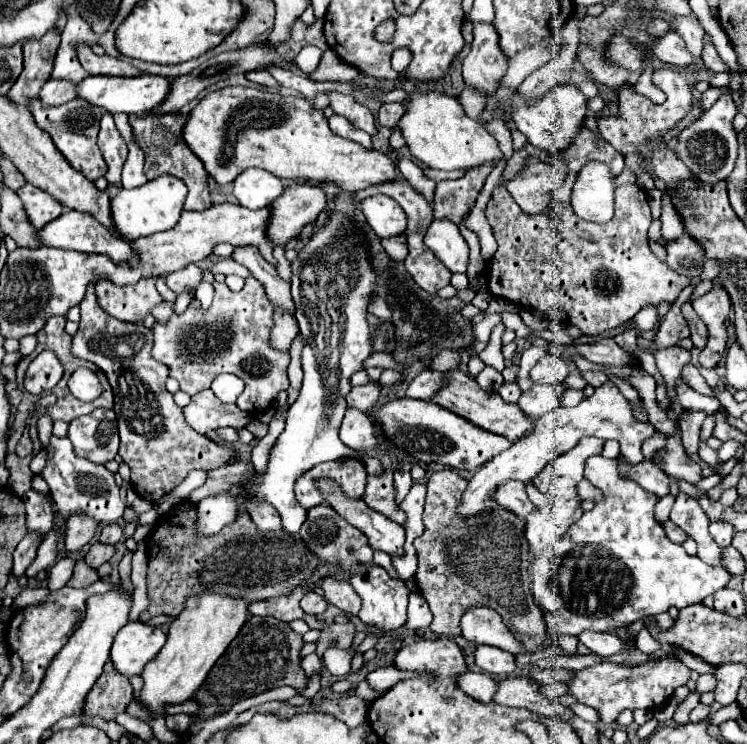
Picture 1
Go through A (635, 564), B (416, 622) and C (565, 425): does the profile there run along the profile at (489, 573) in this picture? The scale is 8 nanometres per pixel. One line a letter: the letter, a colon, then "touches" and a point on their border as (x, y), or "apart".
A: touches (535, 603)
B: touches (428, 607)
C: touches (472, 516)

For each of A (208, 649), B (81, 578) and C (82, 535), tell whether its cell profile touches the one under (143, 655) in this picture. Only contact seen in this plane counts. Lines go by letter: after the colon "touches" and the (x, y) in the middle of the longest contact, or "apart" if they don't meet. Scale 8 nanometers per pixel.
A: touches (155, 657)
B: apart
C: apart

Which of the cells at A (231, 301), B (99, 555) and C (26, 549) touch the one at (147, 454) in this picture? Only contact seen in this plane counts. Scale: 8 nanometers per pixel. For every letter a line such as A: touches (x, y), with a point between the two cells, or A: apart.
A: touches (152, 356)
B: apart
C: apart

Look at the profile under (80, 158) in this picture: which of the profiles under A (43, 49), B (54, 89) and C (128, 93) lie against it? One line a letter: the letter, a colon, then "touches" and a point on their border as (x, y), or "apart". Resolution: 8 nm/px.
A: touches (31, 100)
B: touches (55, 105)
C: touches (90, 102)

